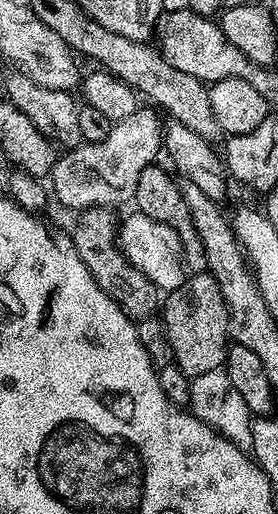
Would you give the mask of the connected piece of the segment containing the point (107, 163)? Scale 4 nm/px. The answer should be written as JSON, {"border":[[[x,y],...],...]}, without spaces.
{"border":[[[141,107],[129,119],[114,122],[111,130],[99,142],[80,143],[68,148],[58,158],[49,174],[49,189],[67,209],[82,211],[100,207],[116,207],[134,202],[137,179],[161,153],[164,126],[159,125],[160,114],[151,107]]]}

